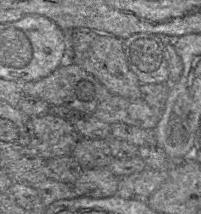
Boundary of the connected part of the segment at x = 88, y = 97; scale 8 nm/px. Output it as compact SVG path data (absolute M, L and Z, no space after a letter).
M66 60L46 77L20 84L23 95L38 97L51 106L63 106L85 113L108 124L125 123L143 129L154 129L162 114L159 110L151 108L142 98L126 99L111 93L90 73L71 60Z

